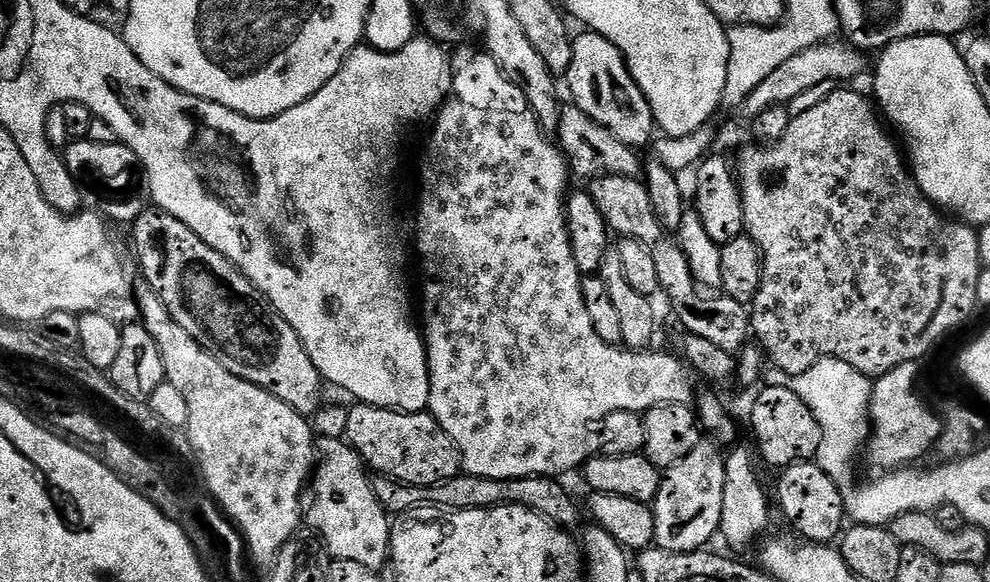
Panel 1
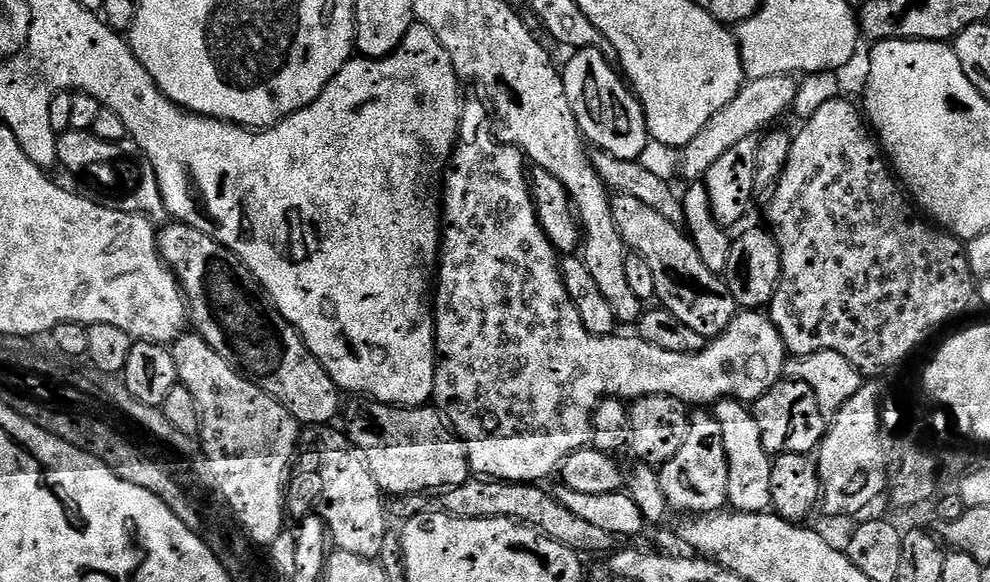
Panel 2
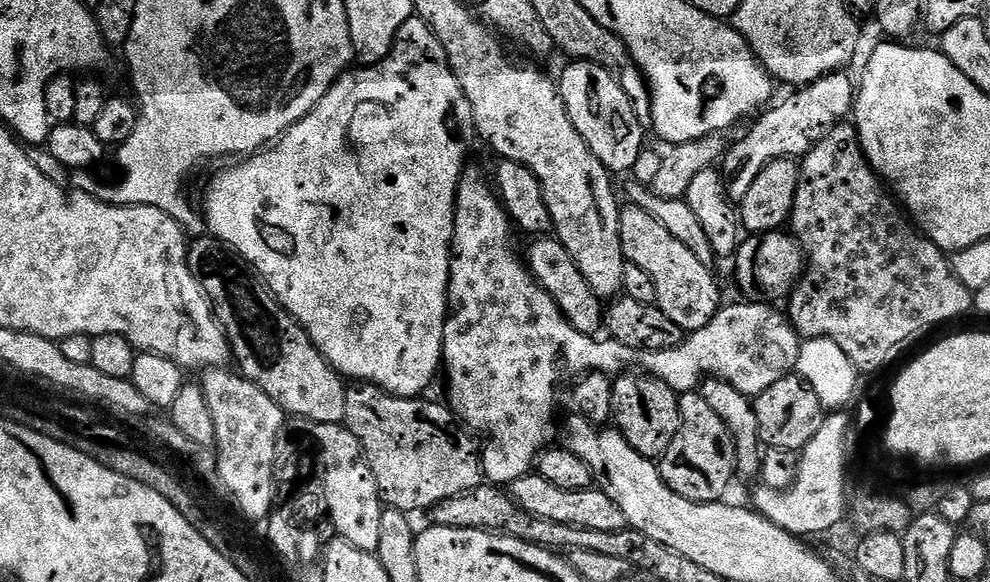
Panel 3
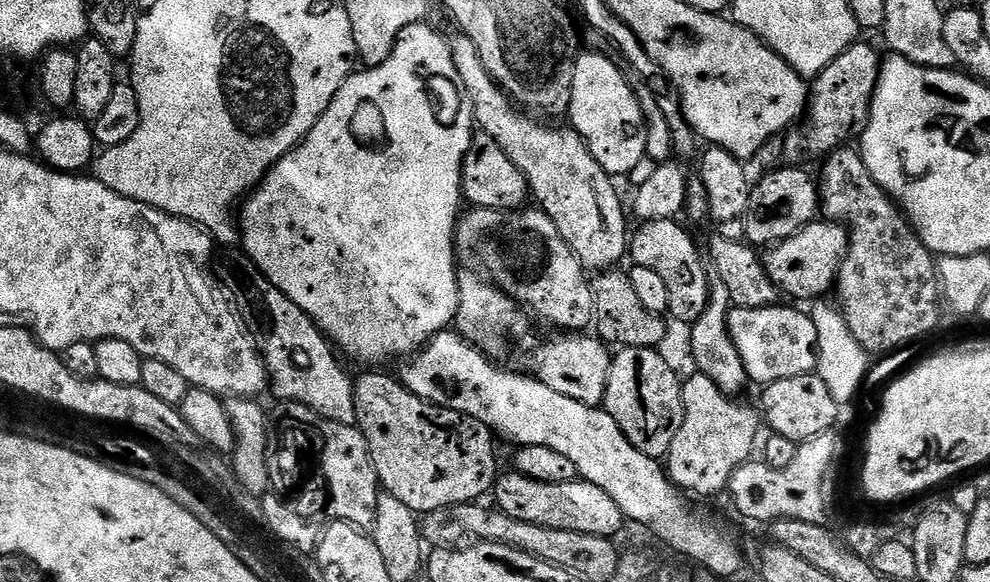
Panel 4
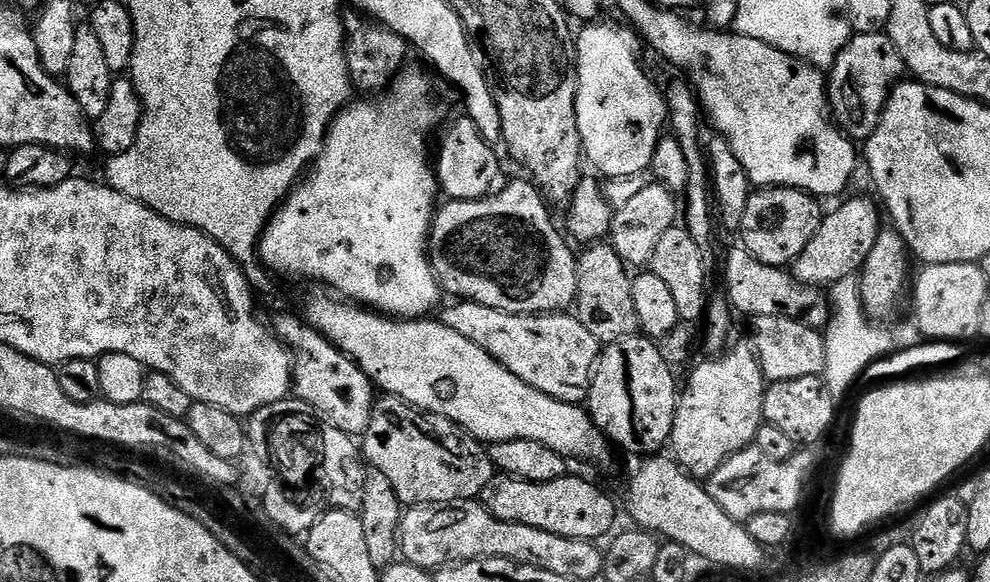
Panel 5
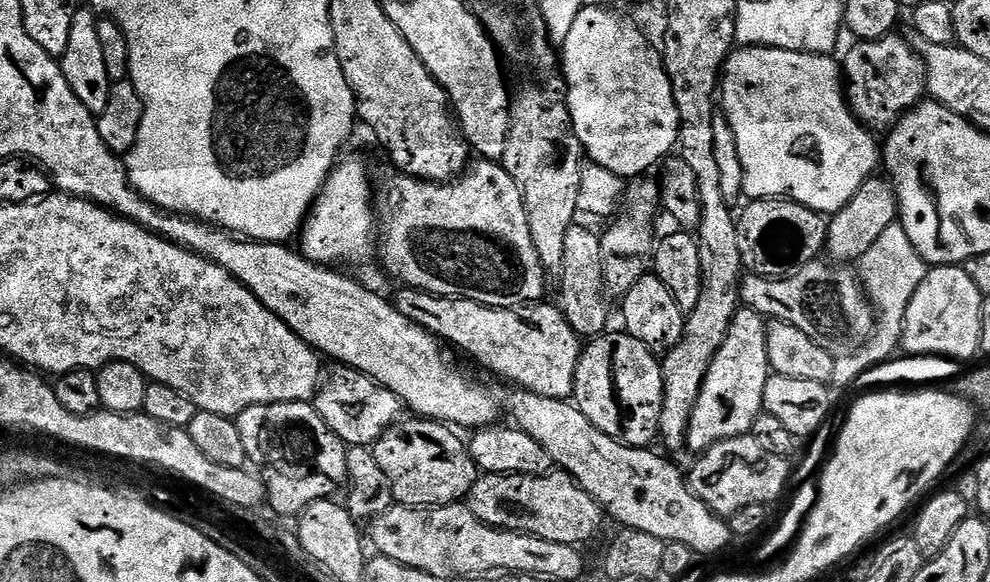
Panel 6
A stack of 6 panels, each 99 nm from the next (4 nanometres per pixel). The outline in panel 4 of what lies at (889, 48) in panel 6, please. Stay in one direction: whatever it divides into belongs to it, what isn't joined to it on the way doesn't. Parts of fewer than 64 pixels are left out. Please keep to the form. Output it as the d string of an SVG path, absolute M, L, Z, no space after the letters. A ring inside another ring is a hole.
M857 42L840 55L834 63L826 66L820 75L811 81L810 91L806 96L806 120L808 116L808 140L788 140L784 152L788 156L804 156L808 151L831 154L843 149L844 144L857 131L858 125L867 117L868 106L872 102L872 91L876 89L876 76L880 73L882 56L879 56L868 44Z

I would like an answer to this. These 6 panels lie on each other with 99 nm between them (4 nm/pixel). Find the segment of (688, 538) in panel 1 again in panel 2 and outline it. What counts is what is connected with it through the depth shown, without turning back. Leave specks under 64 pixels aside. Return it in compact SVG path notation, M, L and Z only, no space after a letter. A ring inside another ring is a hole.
M693 411L688 417L686 442L682 442L682 450L678 450L670 462L658 468L660 489L668 499L669 509L688 512L684 514L715 514L721 511L728 504L727 473L726 442L722 442L722 430L718 430L718 422L712 417L711 411Z

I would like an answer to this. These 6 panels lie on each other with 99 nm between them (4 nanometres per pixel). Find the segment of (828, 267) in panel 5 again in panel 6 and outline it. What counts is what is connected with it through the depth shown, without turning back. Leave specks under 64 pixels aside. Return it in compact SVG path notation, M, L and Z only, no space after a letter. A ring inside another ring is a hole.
M874 174L862 182L862 186L858 186L858 194L850 198L848 205L828 220L827 255L832 255L829 257L841 266L858 262L862 254L866 254L866 250L878 242L878 237L886 230L886 226L897 223L899 214L900 207L896 205L896 191L892 189L891 180Z

